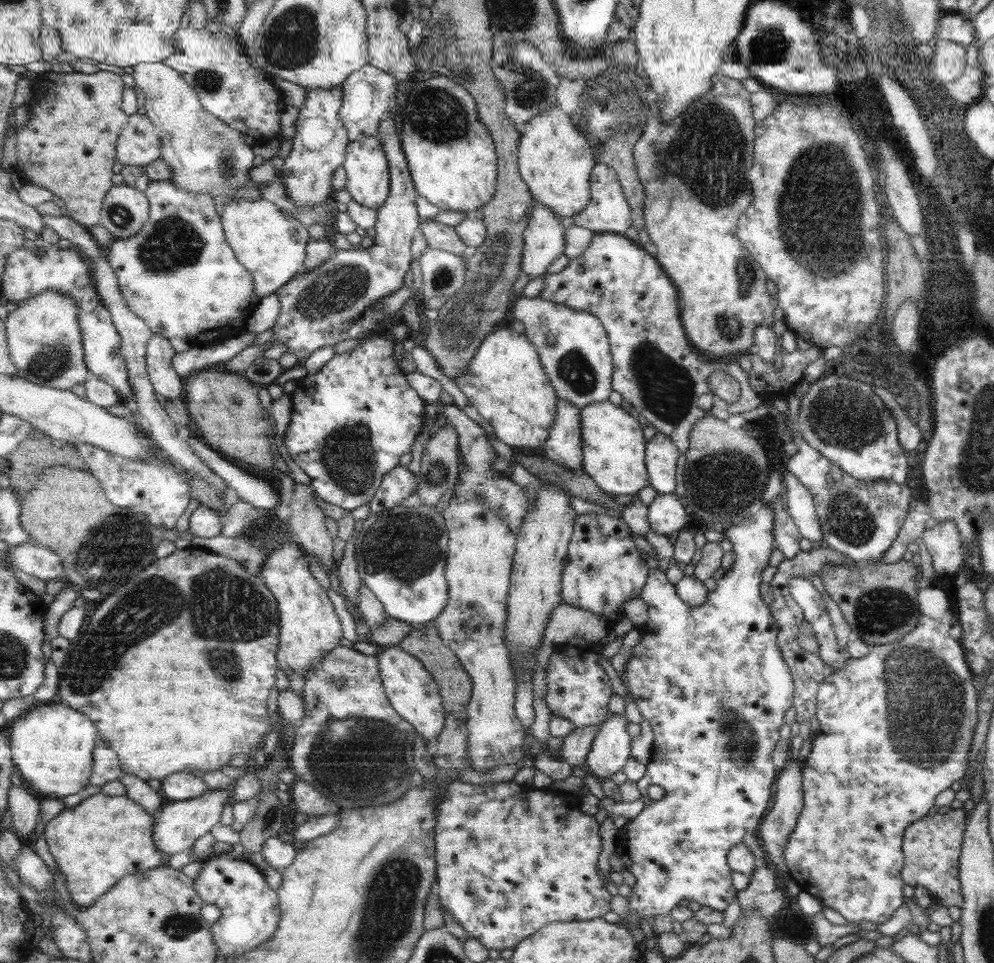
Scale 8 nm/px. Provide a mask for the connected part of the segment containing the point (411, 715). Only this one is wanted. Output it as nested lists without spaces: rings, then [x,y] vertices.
[[[399,645],[383,646],[378,649],[376,656],[380,662],[385,690],[396,711],[405,717],[427,742],[437,742],[438,736],[445,729],[445,718],[448,714],[444,709],[439,683],[432,673],[418,658]]]

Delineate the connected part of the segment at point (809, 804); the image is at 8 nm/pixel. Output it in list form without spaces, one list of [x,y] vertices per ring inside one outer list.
[[[948,610],[941,618],[929,618],[919,615],[917,624],[905,636],[891,644],[872,645],[869,654],[861,658],[850,658],[844,666],[836,672],[827,675],[818,686],[816,692],[815,720],[819,728],[815,732],[809,754],[801,759],[801,788],[802,809],[797,817],[791,834],[787,837],[782,855],[785,859],[787,874],[799,886],[816,898],[823,907],[838,912],[847,923],[876,923],[885,922],[893,911],[904,904],[901,888],[904,885],[900,877],[903,864],[901,852],[903,829],[913,821],[928,814],[934,806],[937,794],[942,790],[949,789],[955,780],[961,780],[967,766],[967,752],[973,736],[977,715],[975,700],[976,691],[971,685],[973,675],[965,662],[964,652],[959,641],[951,638],[947,630],[955,623],[955,612]]]

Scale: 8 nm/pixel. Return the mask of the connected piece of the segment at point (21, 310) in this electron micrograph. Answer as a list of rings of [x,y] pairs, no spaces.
[[[46,290],[25,302],[7,315],[6,333],[13,362],[17,365],[18,374],[35,384],[53,388],[70,389],[76,384],[85,384],[93,375],[84,359],[84,336],[82,335],[80,316],[76,300],[58,290]]]

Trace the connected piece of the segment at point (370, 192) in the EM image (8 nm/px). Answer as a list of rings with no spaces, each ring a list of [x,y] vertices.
[[[366,136],[361,140],[350,142],[346,154],[345,167],[348,183],[346,189],[357,202],[367,208],[378,210],[384,206],[391,191],[389,159],[384,151],[384,144],[376,136]]]

